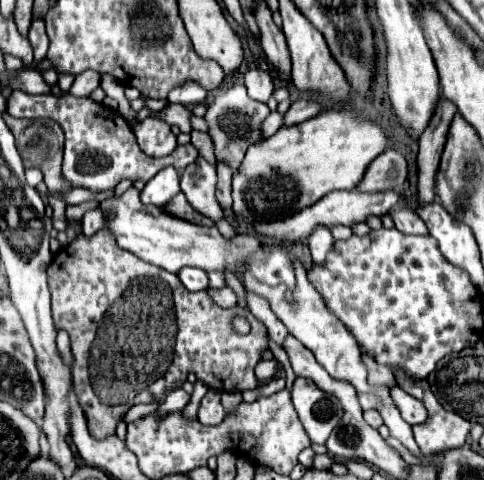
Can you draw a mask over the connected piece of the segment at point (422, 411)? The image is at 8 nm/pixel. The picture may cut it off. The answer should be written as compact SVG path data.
M400 386L392 388L390 392L394 404L398 406L402 418L408 422L408 424L422 424L426 420L426 408L420 404L420 400L412 398L410 394L406 394Z

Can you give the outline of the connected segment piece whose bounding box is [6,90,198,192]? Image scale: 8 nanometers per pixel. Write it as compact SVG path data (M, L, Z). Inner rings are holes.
M14 90L8 98L6 112L16 118L52 118L64 130L64 162L62 176L72 186L82 186L92 192L112 190L120 180L142 180L148 182L156 172L166 166L174 166L176 170L184 170L198 158L198 150L192 144L178 146L172 154L162 158L146 156L136 142L136 136L128 124L128 120L118 112L104 104L94 102L92 98L76 98L72 94L26 94L22 90Z

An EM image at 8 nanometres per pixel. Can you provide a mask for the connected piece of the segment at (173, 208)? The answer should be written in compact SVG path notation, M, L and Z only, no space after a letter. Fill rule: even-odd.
M178 192L166 206L164 206L166 212L170 212L172 216L178 216L186 222L194 222L194 208L190 206L190 202L186 200L186 196L182 192Z

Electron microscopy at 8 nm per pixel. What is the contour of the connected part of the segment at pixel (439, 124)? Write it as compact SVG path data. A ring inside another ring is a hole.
M440 98L430 126L426 128L426 132L418 140L418 144L420 144L420 152L418 152L418 206L426 206L436 200L434 178L438 172L446 132L448 132L450 120L454 118L456 112L458 112L458 108L450 100Z

